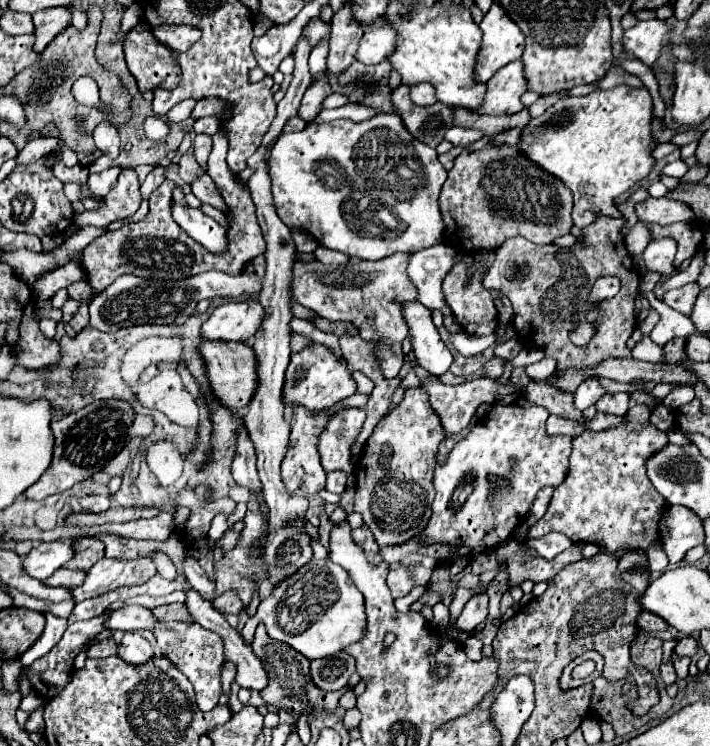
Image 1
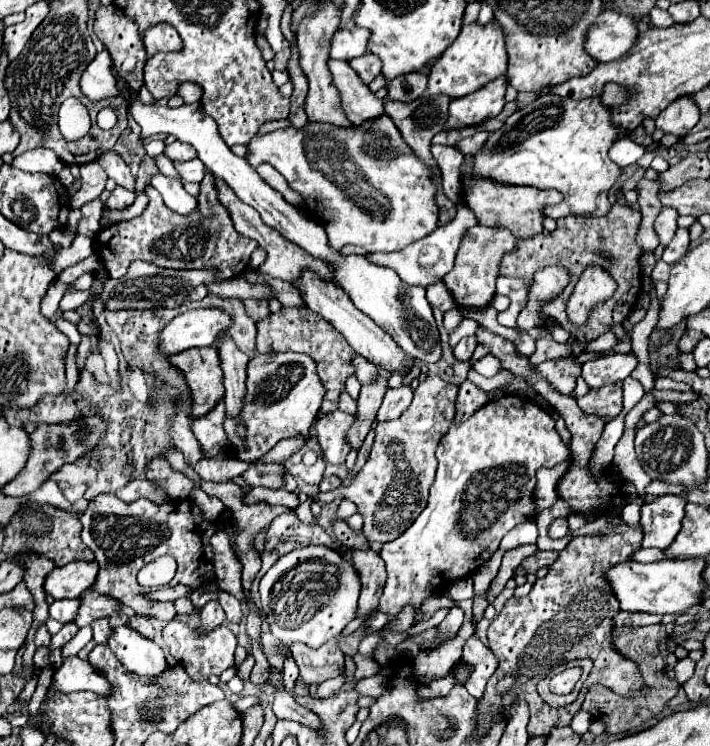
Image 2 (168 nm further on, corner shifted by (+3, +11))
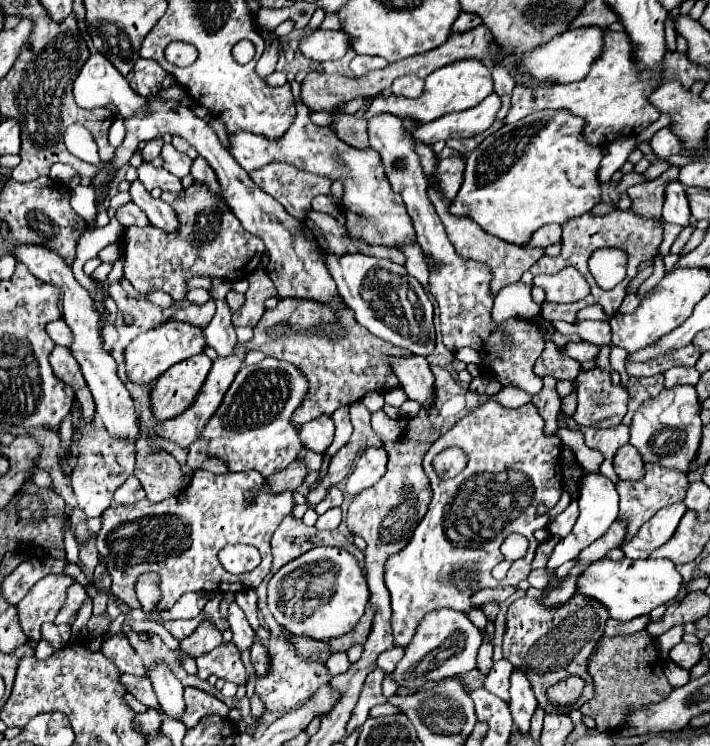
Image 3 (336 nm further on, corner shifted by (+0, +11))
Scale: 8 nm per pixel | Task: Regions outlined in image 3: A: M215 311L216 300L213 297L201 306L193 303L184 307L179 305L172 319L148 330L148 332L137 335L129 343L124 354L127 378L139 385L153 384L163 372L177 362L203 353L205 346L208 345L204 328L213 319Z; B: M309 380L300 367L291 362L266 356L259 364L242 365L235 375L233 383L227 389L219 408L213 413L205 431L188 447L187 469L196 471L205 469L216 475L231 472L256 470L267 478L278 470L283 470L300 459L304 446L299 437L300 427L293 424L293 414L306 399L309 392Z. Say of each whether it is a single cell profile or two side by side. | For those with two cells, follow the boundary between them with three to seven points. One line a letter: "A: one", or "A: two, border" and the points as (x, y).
A: two, border (172, 319), (188, 321), (203, 329)
B: one

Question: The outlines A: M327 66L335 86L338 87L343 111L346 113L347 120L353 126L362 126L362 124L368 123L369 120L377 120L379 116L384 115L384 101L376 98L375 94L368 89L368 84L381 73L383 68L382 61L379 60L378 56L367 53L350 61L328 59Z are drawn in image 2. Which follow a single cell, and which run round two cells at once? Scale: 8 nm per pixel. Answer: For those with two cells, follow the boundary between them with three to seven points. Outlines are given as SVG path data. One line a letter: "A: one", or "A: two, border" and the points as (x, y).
A: two, border (349, 61), (349, 65), (357, 76), (367, 85)

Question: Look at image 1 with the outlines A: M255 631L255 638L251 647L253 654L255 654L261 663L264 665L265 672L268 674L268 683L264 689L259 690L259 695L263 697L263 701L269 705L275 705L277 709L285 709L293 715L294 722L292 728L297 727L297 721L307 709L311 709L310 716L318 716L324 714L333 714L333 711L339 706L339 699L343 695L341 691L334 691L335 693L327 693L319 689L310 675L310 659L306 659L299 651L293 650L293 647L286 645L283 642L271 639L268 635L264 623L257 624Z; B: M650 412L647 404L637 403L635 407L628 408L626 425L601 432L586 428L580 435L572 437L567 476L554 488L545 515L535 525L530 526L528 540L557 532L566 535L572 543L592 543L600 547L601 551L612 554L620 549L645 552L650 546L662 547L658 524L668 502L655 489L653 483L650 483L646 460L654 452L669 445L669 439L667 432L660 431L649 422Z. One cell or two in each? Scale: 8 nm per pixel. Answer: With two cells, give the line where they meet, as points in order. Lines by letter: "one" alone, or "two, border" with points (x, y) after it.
A: one
B: one

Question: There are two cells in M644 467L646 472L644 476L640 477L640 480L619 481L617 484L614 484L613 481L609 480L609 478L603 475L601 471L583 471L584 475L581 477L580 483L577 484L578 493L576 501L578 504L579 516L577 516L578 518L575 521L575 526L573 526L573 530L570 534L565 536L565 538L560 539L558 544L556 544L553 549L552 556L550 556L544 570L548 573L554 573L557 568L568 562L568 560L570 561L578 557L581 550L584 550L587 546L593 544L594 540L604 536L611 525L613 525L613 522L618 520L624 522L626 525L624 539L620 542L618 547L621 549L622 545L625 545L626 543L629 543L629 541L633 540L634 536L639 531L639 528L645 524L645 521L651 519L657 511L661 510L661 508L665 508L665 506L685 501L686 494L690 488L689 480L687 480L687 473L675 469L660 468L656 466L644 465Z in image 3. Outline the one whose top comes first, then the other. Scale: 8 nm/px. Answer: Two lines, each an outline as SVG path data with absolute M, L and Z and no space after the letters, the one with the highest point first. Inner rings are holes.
M644 465L644 467L646 472L644 476L640 477L640 480L619 481L616 484L616 490L618 496L620 496L617 519L626 525L624 539L618 547L620 549L622 545L633 540L639 528L645 524L645 521L651 519L661 508L685 501L686 494L690 488L689 480L687 480L688 476L685 472L648 465Z
M583 471L584 475L581 477L578 486L577 504L579 516L575 521L575 526L568 536L560 539L553 549L552 556L545 565L548 573L554 573L561 565L578 557L581 550L593 544L594 540L601 538L609 530L613 522L618 521L617 515L619 513L620 496L616 490L616 484L609 480L605 475L599 472Z

